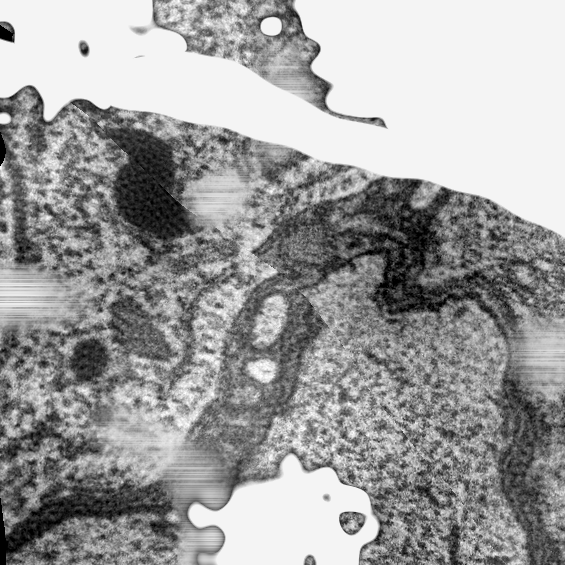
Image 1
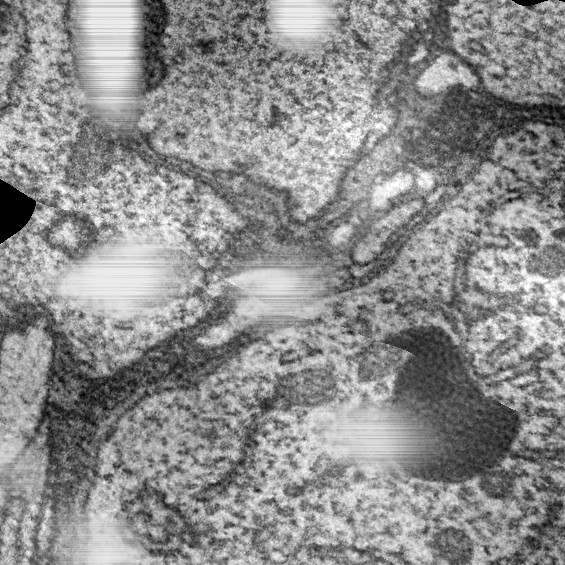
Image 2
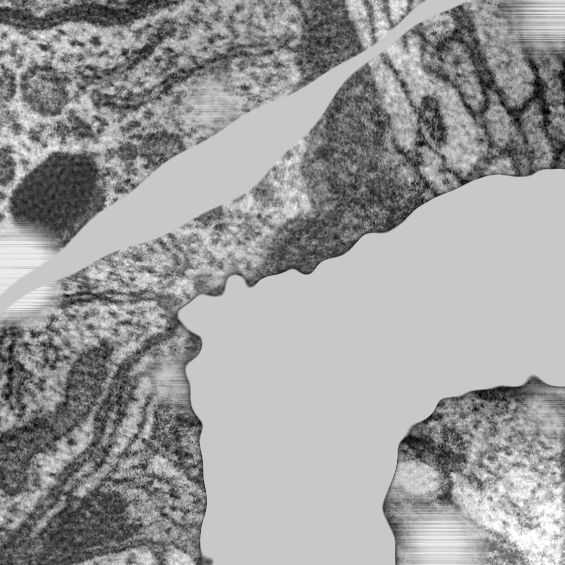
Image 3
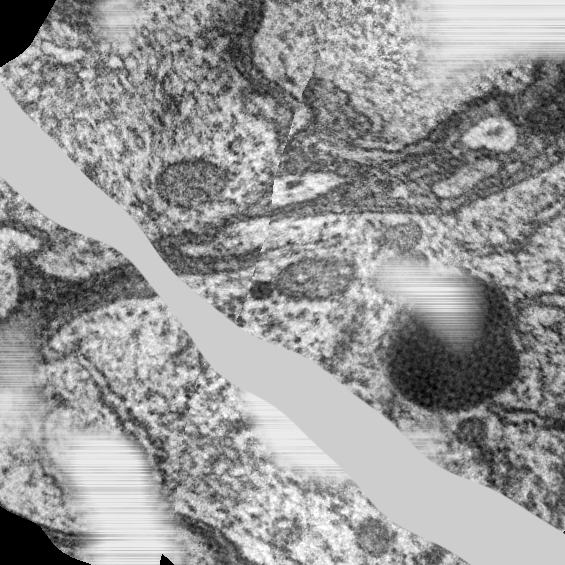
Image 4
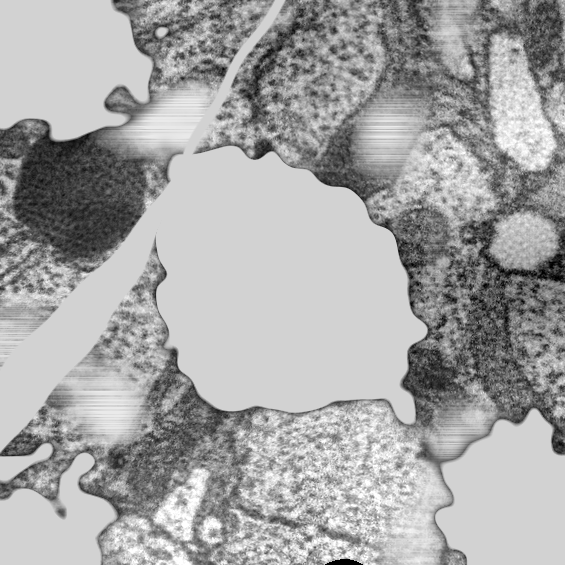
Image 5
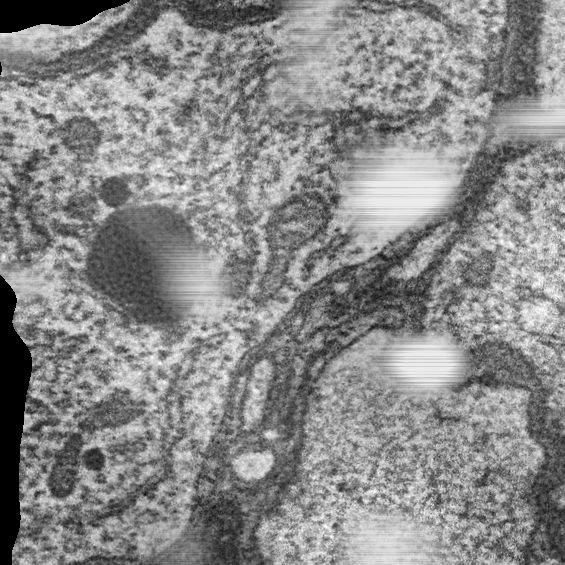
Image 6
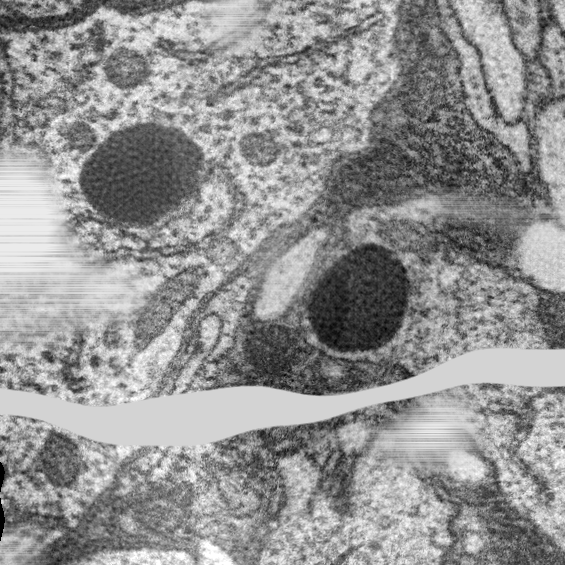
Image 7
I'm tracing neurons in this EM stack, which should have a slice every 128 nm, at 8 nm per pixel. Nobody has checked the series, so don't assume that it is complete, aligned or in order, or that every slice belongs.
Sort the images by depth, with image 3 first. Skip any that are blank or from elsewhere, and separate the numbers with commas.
3, 7, 5, 2, 4, 6, 1

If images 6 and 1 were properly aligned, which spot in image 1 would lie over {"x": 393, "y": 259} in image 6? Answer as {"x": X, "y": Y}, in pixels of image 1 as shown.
{"x": 380, "y": 201}

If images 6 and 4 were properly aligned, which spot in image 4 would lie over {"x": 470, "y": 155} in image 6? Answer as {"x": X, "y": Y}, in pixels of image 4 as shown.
{"x": 89, "y": 305}

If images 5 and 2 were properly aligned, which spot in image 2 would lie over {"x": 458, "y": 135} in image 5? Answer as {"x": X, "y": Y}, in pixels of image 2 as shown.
{"x": 92, "y": 358}

